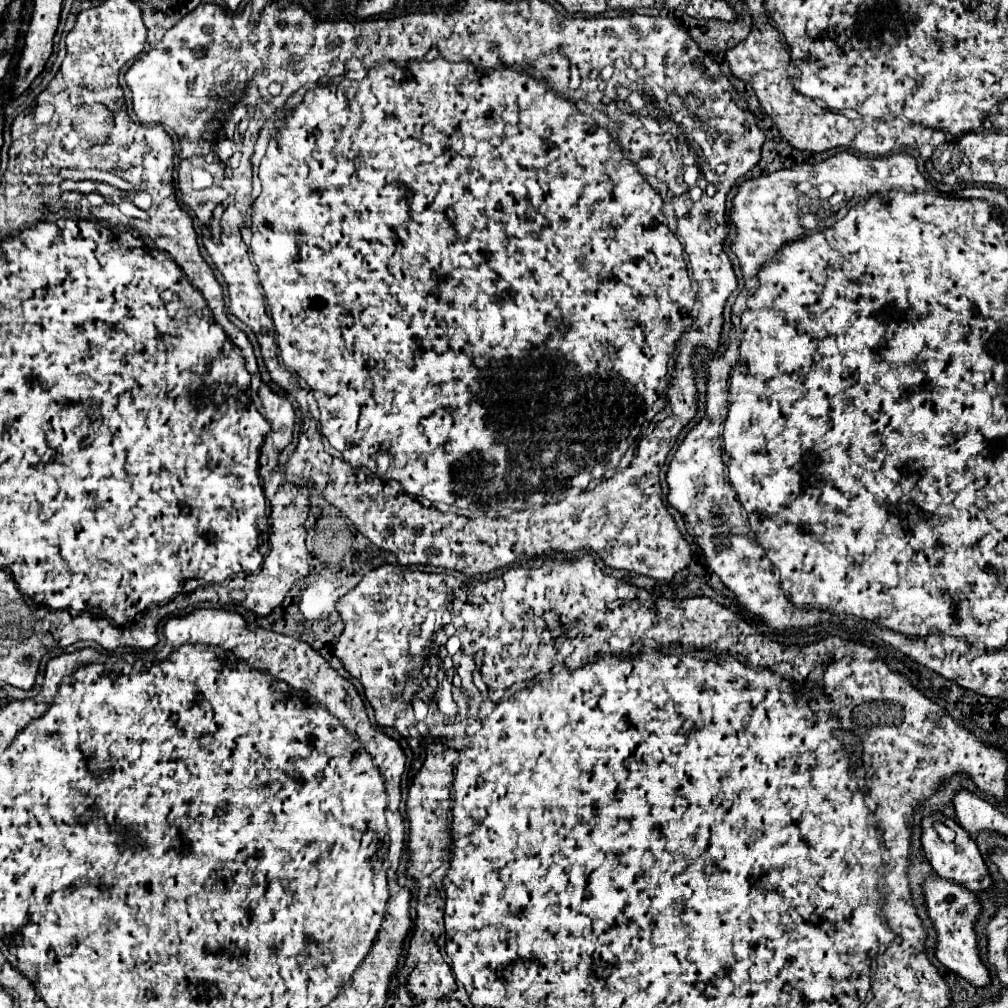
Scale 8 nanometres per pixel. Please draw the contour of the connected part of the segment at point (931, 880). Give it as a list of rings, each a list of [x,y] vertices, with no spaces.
[[[930,874],[922,884],[928,916],[936,928],[936,958],[950,968],[952,972],[960,974],[974,986],[986,986],[990,982],[988,970],[984,968],[978,948],[976,948],[976,934],[974,924],[980,914],[980,904],[974,892],[964,888],[962,884],[956,884],[952,880],[940,878],[938,874]]]

